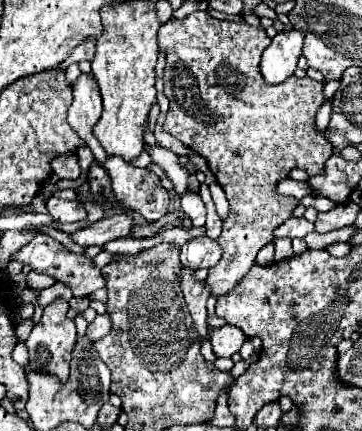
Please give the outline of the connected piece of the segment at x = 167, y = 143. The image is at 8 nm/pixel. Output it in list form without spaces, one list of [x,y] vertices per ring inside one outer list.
[[[160,113],[157,118],[154,136],[158,145],[172,150],[176,155],[185,155],[188,156],[190,149],[182,144],[178,139],[171,136],[163,129],[163,123],[165,121],[166,114]]]

